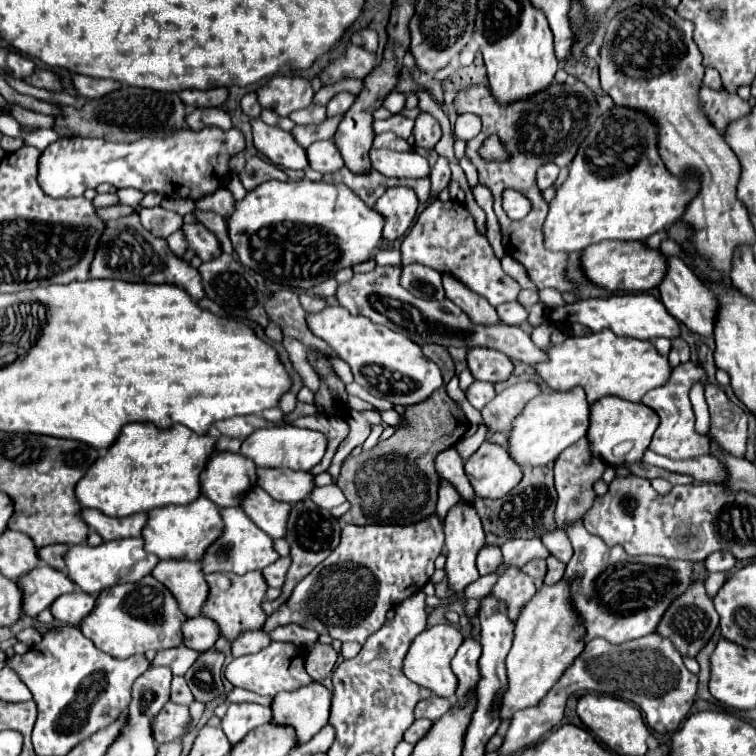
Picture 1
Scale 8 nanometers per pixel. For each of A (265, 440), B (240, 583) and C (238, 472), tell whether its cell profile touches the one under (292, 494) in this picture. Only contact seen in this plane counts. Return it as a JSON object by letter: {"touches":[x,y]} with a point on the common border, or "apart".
{"A":{"touches":[282,468]},"B":"apart","C":{"touches":[256,475]}}

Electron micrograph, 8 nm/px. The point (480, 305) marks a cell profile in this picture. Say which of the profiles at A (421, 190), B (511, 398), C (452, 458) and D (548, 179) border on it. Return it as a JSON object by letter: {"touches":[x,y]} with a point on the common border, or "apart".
{"A":"apart","B":"apart","C":"apart","D":"apart"}

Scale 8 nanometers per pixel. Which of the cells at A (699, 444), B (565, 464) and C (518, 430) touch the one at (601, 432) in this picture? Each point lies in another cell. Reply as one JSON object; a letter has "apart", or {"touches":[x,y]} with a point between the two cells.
{"A":{"touches":[659,420]},"B":{"touches":[593,455]},"C":{"touches":[588,420]}}

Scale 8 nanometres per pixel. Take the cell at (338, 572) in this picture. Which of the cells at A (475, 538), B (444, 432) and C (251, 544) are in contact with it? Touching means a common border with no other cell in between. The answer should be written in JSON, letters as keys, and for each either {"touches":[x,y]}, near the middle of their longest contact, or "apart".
{"A":{"touches":[443,534]},"B":{"touches":[388,523]},"C":"apart"}

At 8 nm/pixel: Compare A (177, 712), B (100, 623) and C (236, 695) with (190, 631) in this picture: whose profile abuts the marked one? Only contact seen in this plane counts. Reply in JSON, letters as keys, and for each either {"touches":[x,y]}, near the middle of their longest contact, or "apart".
{"A":"apart","B":{"touches":[181,632]},"C":"apart"}

